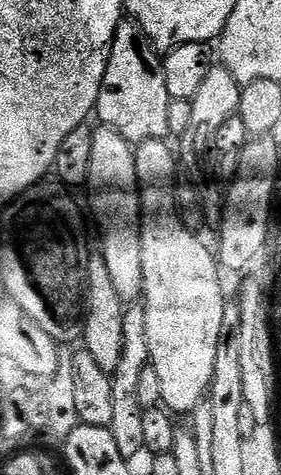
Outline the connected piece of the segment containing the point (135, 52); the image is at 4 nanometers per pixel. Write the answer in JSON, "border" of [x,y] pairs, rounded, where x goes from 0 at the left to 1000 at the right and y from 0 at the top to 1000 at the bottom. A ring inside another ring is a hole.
{"border":[[[431,40],[406,72],[391,122],[377,131],[377,156],[363,164],[363,189],[349,198],[338,251],[356,251],[352,259],[367,267],[420,274],[420,282],[434,282],[434,291],[448,291],[473,307],[523,295],[577,295],[601,284],[609,213],[612,204],[591,189],[591,156],[573,112],[544,101],[527,74],[484,53],[480,42]]]}

